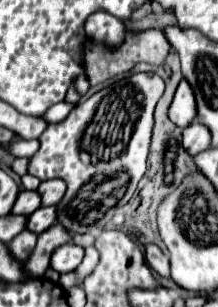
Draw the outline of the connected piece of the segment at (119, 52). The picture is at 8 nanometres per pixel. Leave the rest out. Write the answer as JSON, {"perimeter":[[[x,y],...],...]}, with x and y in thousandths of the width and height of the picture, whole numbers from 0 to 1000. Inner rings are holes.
{"perimeter":[[[665,98],[647,111],[583,104],[583,124],[573,124],[564,150],[537,156],[537,163],[482,163],[472,150],[454,150],[436,137],[399,137],[390,143],[390,241],[417,267],[417,280],[436,280],[436,274],[463,274],[463,267],[555,241],[555,235],[592,235],[610,221],[610,208],[628,208],[628,202],[748,215],[757,189],[775,182],[784,163],[794,156],[775,150],[775,130],[757,124],[757,111],[739,98]]]}

